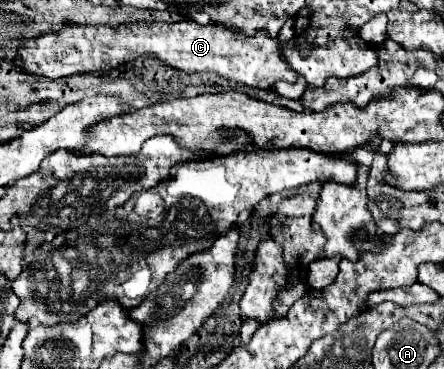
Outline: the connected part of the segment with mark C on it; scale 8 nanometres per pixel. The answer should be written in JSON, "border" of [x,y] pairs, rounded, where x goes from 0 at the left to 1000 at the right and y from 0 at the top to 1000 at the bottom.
{"border":[[[396,60],[396,65],[275,65],[266,76],[252,70],[144,70],[135,92],[99,92],[77,108],[59,108],[45,136],[36,168],[50,173],[63,195],[99,201],[113,211],[158,206],[176,195],[239,195],[243,184],[261,184],[266,173],[297,168],[306,152],[347,152],[414,190],[432,195],[482,195],[514,217],[532,217],[559,233],[613,238],[626,217],[662,222],[667,195],[653,190],[626,141],[626,114],[599,87],[586,87],[559,103],[545,87],[518,81],[505,65],[468,65],[455,70],[446,60]]]}

